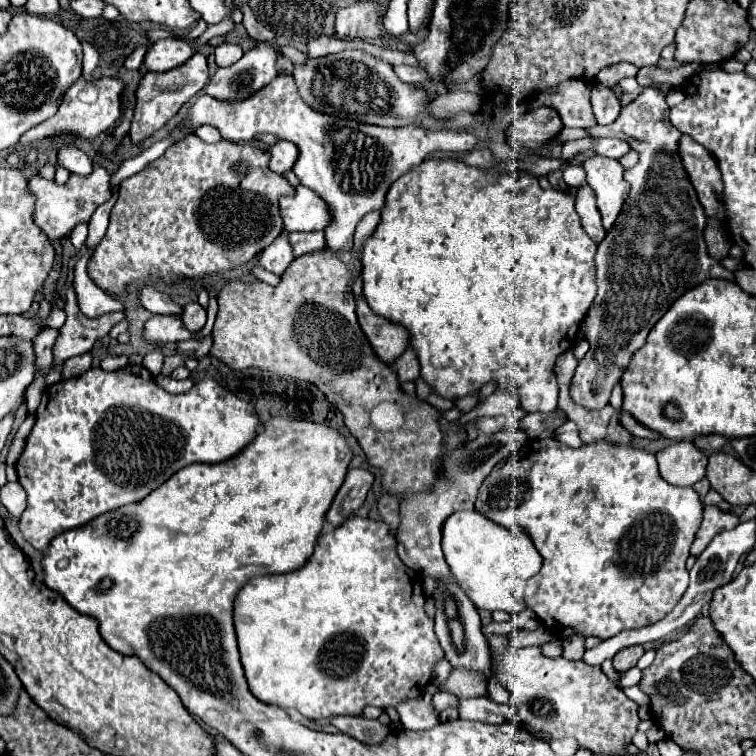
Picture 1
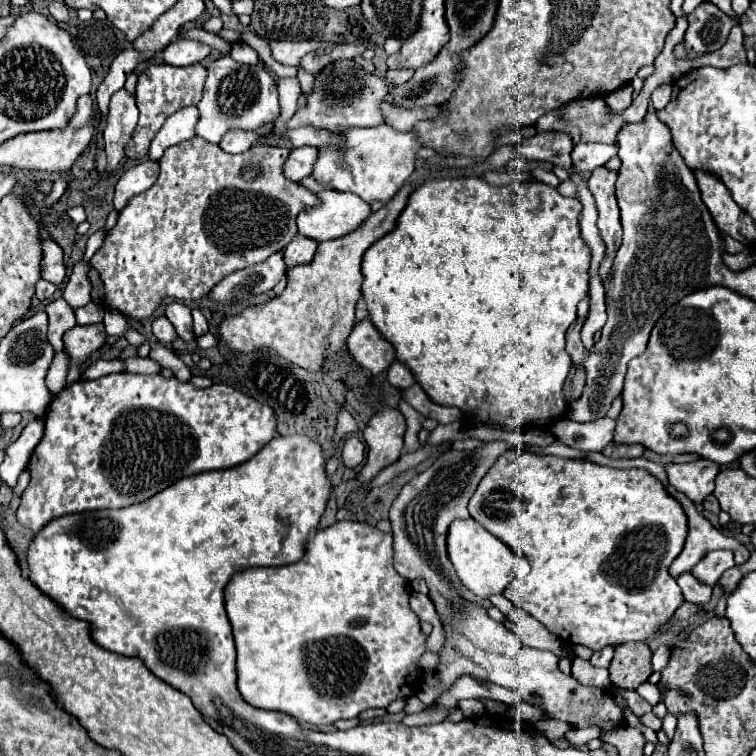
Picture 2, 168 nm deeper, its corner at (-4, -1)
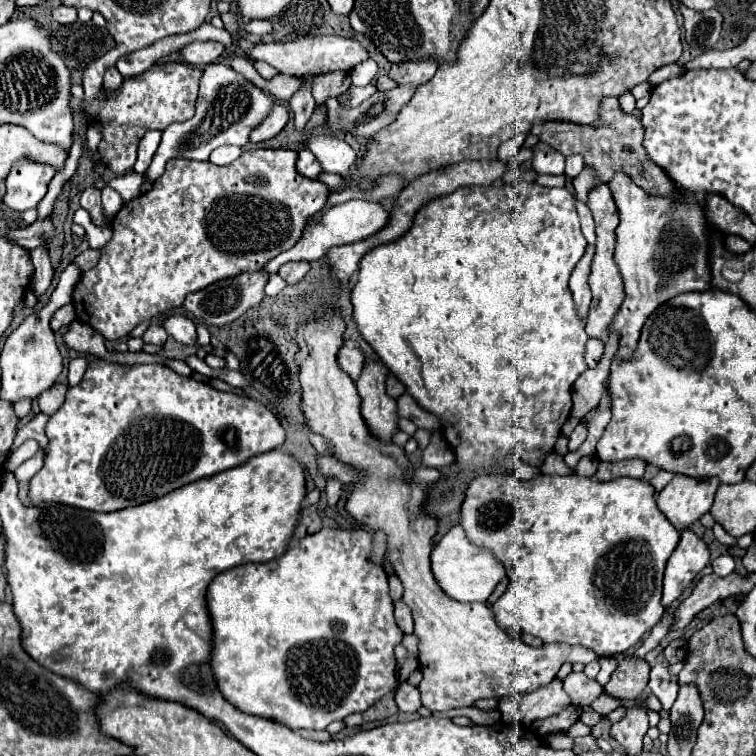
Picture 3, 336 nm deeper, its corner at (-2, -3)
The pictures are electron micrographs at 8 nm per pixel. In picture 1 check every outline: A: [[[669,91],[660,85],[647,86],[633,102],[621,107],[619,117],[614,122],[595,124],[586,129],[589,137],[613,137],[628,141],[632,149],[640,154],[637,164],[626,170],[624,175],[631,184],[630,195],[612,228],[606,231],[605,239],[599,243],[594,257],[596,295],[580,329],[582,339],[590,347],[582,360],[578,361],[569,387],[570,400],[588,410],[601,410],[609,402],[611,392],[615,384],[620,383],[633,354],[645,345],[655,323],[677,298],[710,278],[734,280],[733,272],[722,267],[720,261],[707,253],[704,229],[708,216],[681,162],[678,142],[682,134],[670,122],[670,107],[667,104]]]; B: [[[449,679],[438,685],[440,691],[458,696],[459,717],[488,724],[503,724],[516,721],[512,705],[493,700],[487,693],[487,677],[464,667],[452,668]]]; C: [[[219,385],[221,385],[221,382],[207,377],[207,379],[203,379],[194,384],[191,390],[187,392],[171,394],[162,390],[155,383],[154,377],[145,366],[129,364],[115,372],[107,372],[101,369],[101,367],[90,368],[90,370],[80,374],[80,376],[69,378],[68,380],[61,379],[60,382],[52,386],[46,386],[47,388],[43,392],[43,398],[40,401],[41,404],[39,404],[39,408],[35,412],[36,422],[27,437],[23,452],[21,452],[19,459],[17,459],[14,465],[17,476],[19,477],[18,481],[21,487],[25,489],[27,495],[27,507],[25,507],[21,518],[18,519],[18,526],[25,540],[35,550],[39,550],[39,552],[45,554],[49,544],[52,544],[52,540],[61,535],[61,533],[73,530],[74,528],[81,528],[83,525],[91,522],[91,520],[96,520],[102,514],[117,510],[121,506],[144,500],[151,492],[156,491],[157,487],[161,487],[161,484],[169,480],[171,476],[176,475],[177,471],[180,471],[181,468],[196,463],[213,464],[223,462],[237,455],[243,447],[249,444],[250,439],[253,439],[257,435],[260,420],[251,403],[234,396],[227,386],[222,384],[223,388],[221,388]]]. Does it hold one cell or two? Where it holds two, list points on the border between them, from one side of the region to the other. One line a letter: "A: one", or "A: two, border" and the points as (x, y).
A: one
B: two, border (488, 693), (473, 696), (458, 697)
C: one

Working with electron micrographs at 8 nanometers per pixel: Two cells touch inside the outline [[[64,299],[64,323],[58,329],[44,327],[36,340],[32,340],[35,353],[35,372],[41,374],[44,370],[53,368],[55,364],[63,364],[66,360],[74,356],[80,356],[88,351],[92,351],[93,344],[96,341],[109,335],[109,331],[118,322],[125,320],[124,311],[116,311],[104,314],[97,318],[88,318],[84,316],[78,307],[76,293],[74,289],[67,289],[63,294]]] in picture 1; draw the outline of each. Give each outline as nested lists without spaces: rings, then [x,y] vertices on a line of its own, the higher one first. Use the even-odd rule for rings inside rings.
[[[72,288],[66,290],[63,299],[65,319],[58,328],[58,336],[52,348],[55,364],[63,364],[71,357],[92,351],[97,340],[109,335],[113,326],[125,320],[124,311],[107,313],[97,318],[84,316]]]
[[[44,327],[36,340],[32,340],[35,353],[35,372],[41,374],[55,365],[52,348],[58,336],[58,329]]]

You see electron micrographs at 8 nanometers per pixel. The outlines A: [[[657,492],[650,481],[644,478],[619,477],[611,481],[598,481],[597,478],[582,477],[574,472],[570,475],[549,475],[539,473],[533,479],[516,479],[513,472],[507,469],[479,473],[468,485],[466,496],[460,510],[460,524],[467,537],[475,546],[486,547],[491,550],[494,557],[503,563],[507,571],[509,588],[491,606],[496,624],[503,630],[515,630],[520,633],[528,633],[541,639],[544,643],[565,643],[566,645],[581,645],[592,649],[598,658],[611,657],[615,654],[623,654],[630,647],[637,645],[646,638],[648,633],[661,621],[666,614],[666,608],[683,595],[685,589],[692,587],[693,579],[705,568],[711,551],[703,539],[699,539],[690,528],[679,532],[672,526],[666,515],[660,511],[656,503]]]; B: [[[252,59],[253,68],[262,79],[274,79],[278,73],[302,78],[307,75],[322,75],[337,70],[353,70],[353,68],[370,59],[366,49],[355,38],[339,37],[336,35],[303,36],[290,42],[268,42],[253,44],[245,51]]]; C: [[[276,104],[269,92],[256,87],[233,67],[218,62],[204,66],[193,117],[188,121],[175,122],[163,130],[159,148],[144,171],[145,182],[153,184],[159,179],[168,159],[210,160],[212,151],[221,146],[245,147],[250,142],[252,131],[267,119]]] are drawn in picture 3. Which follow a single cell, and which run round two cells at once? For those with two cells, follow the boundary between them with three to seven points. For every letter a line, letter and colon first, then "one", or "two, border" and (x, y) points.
A: two, border (680, 532), (679, 540), (668, 557), (663, 571), (661, 600), (665, 608)
B: two, border (253, 60), (264, 60), (278, 72)
C: one

